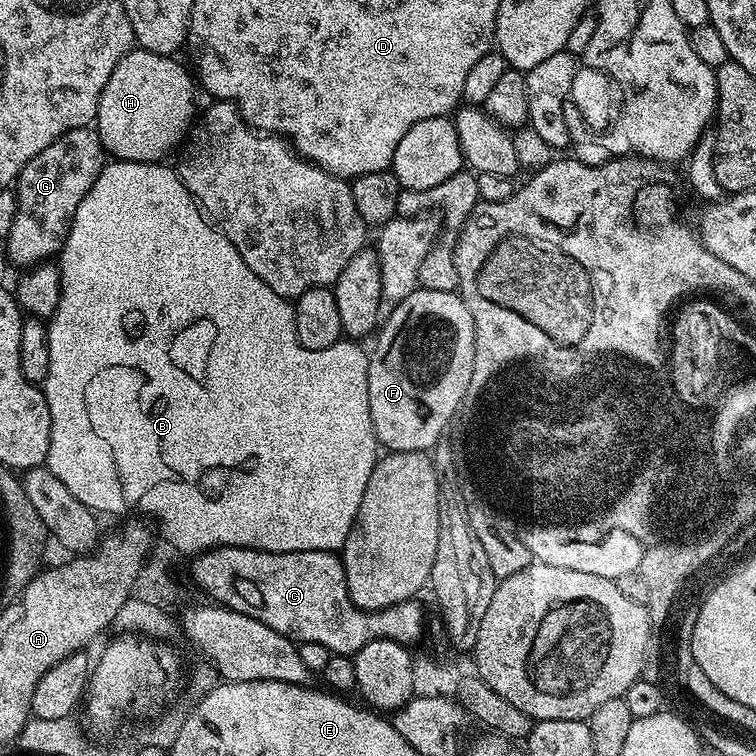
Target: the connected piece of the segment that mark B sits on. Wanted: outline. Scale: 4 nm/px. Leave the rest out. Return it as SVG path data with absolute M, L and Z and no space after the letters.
M113 159L105 163L104 169L98 174L94 186L82 198L78 210L72 219L72 228L64 239L64 247L58 256L58 267L60 269L60 301L56 307L56 313L47 321L48 337L50 338L50 366L42 385L42 391L46 402L50 406L50 450L46 467L82 502L86 507L95 510L97 513L109 512L112 516L123 517L125 514L143 514L145 517L157 516L161 520L158 532L165 536L174 547L180 552L187 554L199 554L207 552L209 548L215 548L221 544L226 546L238 546L239 548L257 548L260 552L305 552L306 550L318 550L319 552L336 552L343 549L346 538L352 529L352 523L356 520L358 506L362 506L362 494L366 494L366 482L370 482L370 474L376 469L378 459L378 441L374 434L374 426L370 418L370 398L368 397L368 357L369 353L359 348L359 343L348 338L341 338L334 346L326 350L306 350L298 342L296 337L296 310L283 296L274 294L262 278L258 278L242 262L236 247L227 240L220 232L220 229L213 226L206 219L201 207L186 190L186 186L180 181L180 174L175 167L167 163L157 162L147 164L146 162L130 162L129 160Z

